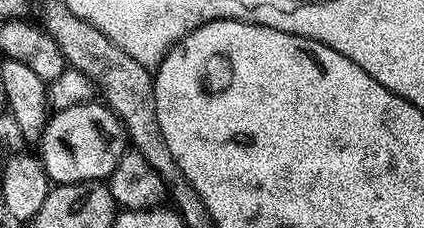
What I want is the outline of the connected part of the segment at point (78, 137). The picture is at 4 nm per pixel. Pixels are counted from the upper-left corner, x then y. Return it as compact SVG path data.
M105 103L68 106L47 119L40 141L40 159L55 185L102 182L116 170L116 162L128 151L126 127Z

